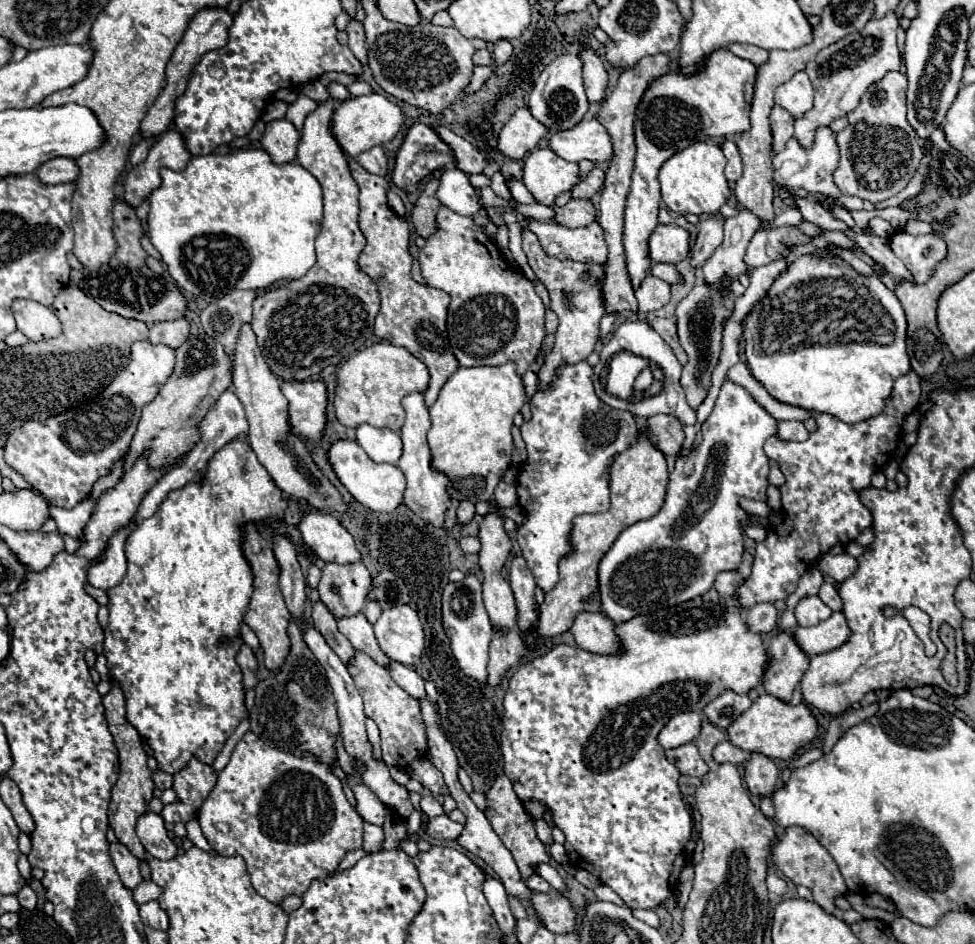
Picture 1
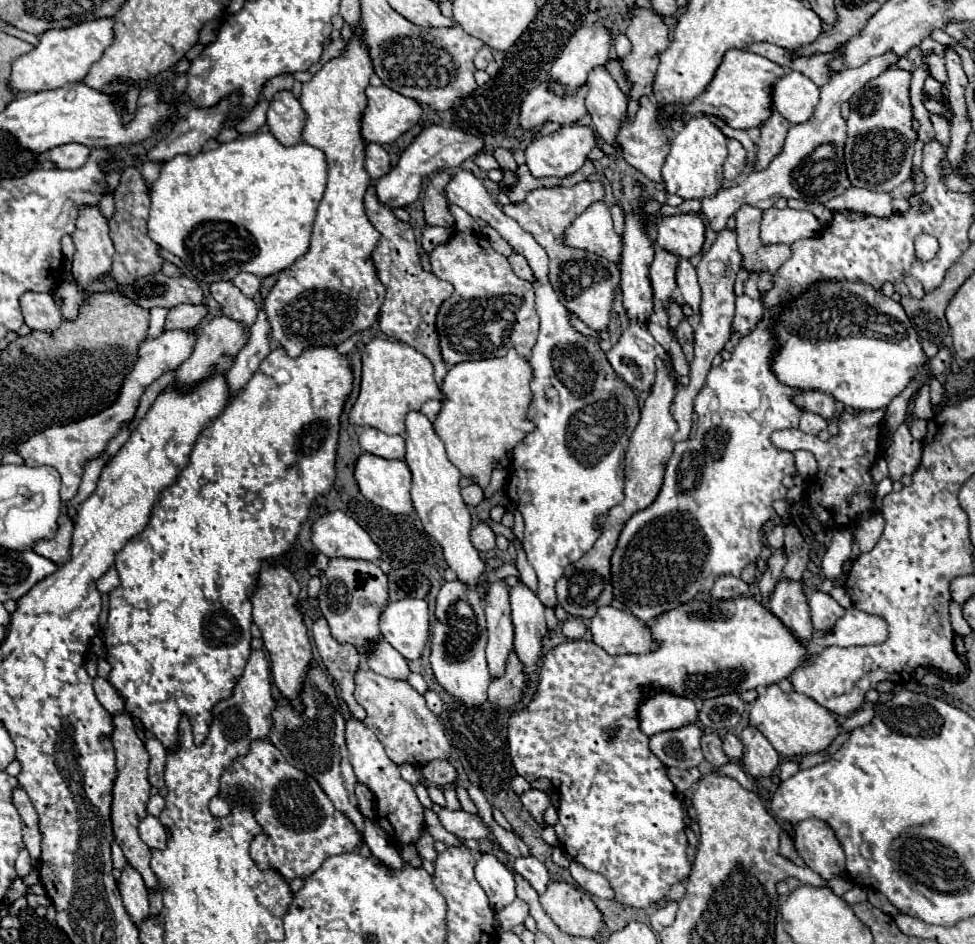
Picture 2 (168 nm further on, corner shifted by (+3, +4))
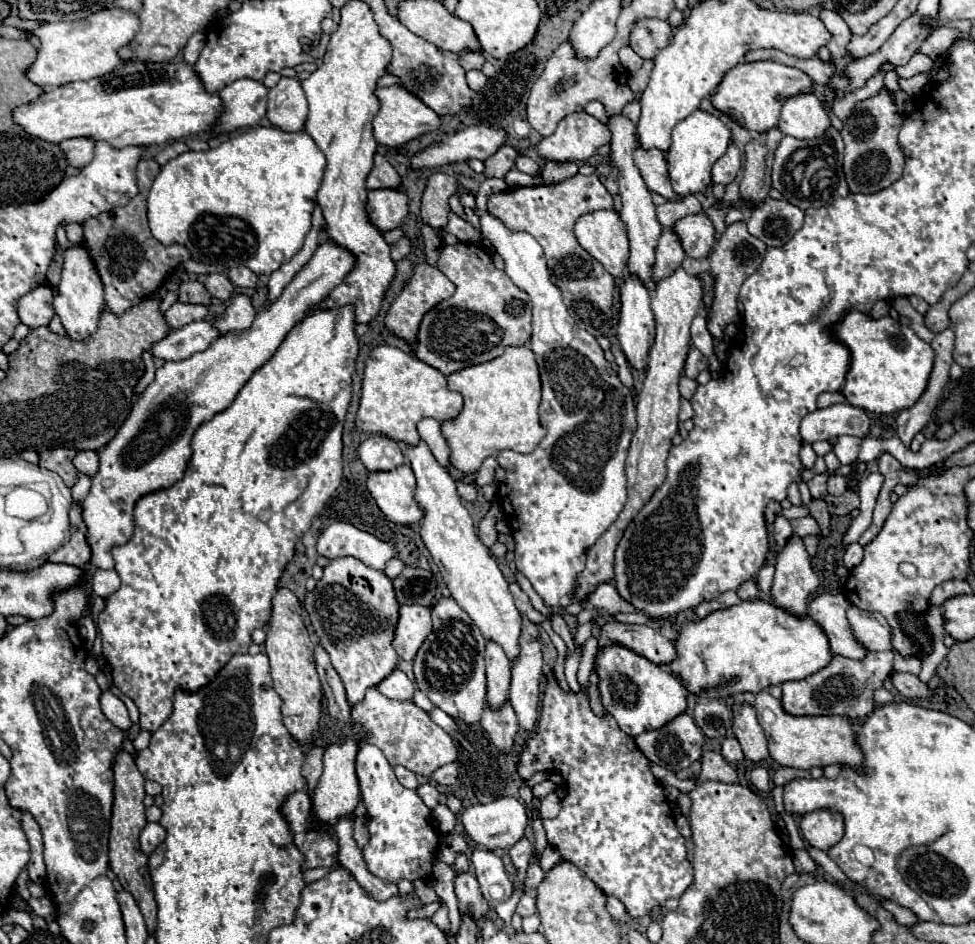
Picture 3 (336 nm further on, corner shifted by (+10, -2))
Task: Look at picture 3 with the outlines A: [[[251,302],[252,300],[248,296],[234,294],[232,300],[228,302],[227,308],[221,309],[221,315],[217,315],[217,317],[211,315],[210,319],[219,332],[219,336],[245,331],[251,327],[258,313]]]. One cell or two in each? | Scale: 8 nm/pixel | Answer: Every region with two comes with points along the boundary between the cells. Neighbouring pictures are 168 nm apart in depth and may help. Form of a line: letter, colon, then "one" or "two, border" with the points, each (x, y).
A: one

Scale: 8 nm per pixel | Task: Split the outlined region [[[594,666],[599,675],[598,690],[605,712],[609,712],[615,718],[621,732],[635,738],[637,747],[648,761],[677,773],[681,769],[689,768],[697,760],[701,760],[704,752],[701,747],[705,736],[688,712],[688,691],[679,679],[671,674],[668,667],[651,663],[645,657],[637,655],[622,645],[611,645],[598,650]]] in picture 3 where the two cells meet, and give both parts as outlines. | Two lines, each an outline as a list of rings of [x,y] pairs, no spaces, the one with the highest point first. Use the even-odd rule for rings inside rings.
[[[611,645],[598,650],[594,666],[599,675],[598,690],[605,712],[609,712],[621,732],[630,737],[661,729],[688,712],[688,691],[664,665],[651,663],[622,645]]]
[[[685,712],[661,729],[638,735],[635,742],[648,761],[677,773],[701,760],[704,737],[691,713]]]

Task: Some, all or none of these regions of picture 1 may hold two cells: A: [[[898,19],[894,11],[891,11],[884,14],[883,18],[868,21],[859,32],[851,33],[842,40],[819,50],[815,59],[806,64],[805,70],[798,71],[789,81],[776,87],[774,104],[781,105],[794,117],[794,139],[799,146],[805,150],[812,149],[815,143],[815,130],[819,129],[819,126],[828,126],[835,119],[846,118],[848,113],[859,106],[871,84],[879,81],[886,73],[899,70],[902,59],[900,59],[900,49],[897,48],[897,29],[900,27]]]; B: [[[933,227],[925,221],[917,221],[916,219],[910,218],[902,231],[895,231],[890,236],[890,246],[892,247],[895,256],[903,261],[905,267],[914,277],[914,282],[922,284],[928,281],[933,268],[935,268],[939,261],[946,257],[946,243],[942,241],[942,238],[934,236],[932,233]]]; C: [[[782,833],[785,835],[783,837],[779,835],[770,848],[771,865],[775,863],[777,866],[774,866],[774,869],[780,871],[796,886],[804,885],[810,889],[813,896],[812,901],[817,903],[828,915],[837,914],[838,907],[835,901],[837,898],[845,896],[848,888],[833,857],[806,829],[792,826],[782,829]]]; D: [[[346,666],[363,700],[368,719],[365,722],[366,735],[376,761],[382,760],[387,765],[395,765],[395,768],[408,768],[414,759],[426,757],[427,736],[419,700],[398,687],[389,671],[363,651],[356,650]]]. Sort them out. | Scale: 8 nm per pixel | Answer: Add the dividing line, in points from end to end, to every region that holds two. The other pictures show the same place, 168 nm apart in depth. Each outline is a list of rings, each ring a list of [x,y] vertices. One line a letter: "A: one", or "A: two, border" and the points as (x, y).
A: two, border (805, 70), (804, 72), (814, 90), (813, 103), (802, 115), (794, 118)
B: two, border (904, 229), (910, 234), (932, 234)
C: one
D: two, border (368, 720), (371, 720), (378, 729), (382, 759)

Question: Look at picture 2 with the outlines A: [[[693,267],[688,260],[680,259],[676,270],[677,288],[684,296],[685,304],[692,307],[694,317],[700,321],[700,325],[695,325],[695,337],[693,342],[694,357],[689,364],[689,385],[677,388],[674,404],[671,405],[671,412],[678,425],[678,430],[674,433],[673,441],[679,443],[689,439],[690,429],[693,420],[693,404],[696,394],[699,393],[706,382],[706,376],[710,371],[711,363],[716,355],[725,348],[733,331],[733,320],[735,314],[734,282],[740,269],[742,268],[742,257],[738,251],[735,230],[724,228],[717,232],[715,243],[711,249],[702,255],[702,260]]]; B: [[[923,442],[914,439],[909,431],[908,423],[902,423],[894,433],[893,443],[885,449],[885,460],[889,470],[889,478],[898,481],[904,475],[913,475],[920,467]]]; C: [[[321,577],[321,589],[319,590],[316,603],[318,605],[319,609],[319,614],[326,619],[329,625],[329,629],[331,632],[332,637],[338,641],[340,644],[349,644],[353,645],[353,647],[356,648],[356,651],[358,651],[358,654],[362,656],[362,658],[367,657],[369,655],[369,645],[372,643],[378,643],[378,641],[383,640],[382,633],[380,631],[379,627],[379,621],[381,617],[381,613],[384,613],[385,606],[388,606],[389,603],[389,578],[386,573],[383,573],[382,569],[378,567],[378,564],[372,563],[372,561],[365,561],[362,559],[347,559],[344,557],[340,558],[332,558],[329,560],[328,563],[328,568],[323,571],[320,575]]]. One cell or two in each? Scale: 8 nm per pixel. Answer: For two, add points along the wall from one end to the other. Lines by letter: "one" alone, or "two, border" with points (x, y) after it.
A: two, border (695, 268), (697, 283), (700, 287), (700, 312), (697, 318)
B: one
C: one

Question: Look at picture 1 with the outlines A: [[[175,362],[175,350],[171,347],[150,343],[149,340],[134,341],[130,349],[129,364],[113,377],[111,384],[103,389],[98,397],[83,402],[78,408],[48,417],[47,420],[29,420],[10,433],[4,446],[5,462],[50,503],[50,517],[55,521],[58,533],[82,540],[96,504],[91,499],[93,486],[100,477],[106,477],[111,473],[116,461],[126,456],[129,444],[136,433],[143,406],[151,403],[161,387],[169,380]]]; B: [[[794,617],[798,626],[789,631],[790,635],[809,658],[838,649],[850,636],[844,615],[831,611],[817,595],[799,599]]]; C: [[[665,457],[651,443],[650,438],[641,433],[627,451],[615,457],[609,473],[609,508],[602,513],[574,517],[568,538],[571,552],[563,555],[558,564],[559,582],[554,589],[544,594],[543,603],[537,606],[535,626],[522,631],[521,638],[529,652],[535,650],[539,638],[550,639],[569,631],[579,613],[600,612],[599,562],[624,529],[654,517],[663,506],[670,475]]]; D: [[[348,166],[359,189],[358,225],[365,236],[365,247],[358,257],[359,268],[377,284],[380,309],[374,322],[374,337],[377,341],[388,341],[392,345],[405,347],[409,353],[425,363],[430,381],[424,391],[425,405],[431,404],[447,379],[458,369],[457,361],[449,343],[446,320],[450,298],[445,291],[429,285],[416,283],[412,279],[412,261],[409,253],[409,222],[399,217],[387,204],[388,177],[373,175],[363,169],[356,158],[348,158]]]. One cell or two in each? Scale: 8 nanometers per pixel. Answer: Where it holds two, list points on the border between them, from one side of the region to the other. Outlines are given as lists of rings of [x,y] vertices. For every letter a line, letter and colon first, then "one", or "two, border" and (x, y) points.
A: two, border (90, 496), (71, 508), (50, 506)
B: two, border (834, 612), (816, 624), (798, 626)
C: one
D: one

